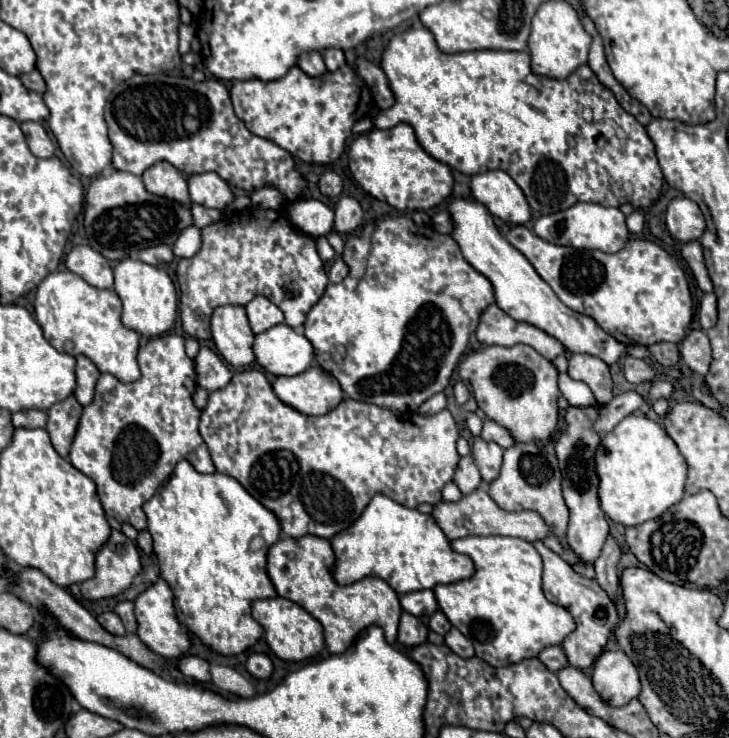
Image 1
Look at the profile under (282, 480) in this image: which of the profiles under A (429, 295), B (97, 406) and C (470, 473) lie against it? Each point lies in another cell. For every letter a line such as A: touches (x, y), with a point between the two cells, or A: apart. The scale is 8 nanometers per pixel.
A: touches (379, 406)
B: touches (205, 442)
C: touches (455, 468)

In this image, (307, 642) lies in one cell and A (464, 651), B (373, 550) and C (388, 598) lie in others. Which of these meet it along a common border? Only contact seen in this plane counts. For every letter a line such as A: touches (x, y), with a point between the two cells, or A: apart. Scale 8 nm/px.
A: apart
B: apart
C: touches (305, 611)

